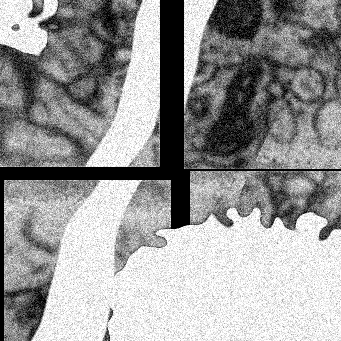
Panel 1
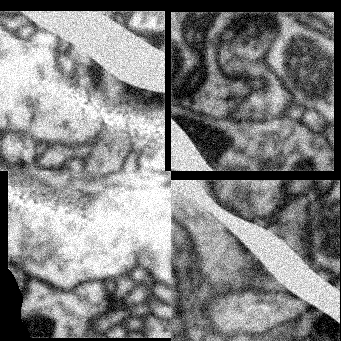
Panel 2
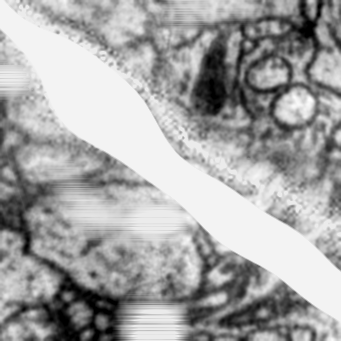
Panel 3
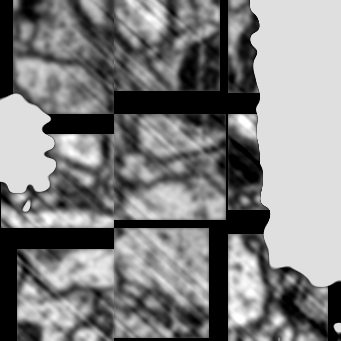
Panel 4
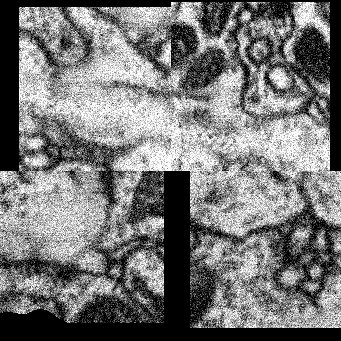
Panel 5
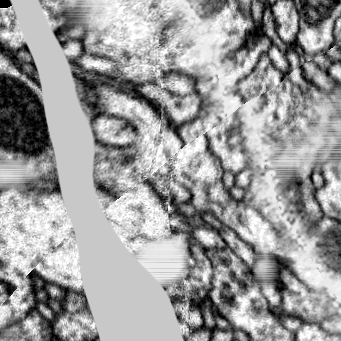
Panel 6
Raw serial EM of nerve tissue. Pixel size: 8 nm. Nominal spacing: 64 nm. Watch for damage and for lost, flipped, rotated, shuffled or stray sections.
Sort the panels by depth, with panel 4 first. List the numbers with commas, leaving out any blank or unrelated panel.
4, 2, 5, 1, 3, 6

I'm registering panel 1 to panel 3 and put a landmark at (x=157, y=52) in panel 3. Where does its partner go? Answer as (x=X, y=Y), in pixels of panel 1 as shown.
(x=103, y=91)

